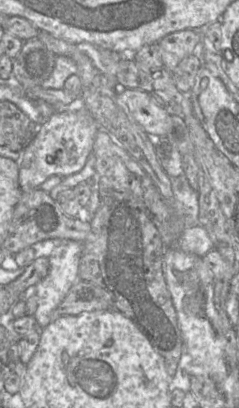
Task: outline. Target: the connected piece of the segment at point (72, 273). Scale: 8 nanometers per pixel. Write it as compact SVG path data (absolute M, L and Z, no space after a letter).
M64 240L48 257L50 263L48 275L35 287L29 287L25 291L38 297L37 310L33 316L39 330L48 326L56 317L56 309L79 280L79 263L83 248L82 241Z

